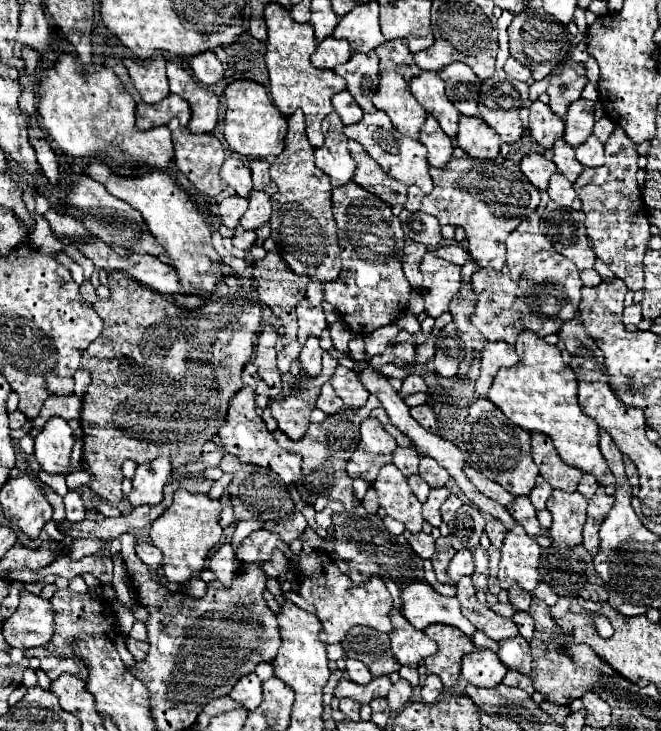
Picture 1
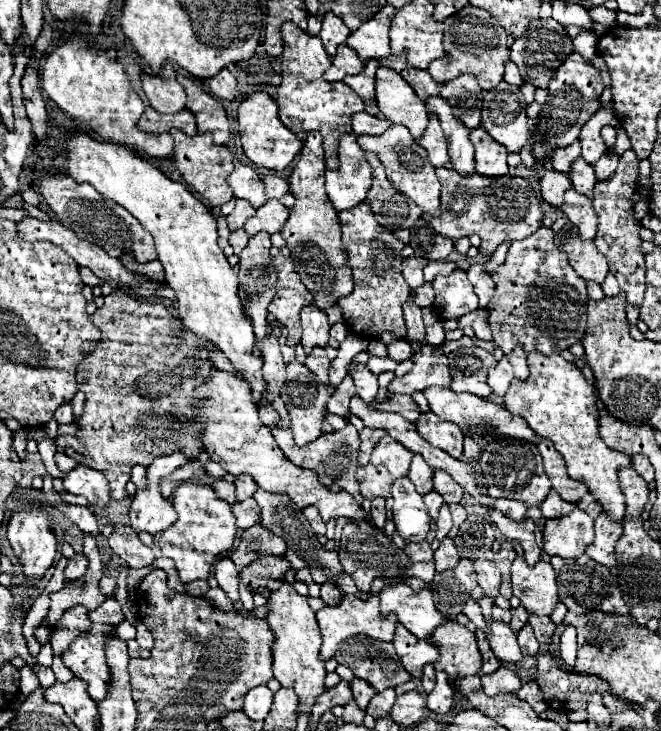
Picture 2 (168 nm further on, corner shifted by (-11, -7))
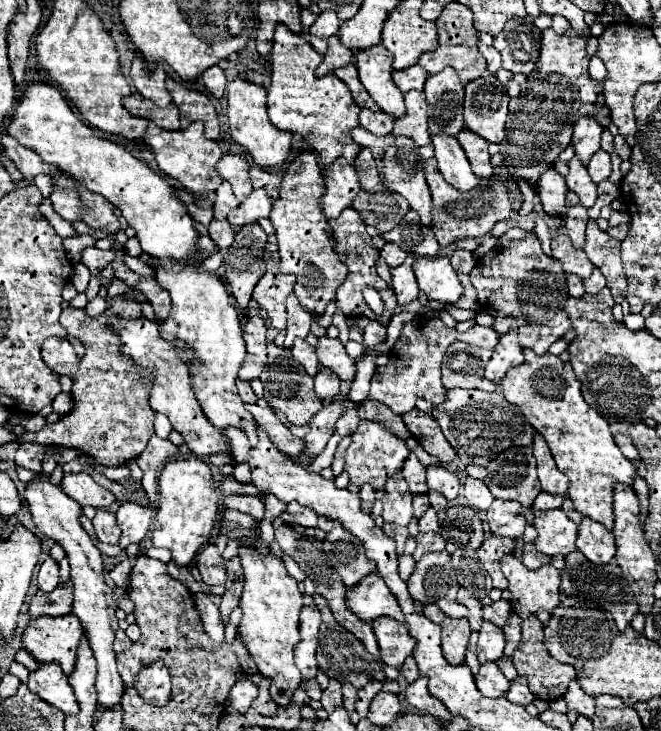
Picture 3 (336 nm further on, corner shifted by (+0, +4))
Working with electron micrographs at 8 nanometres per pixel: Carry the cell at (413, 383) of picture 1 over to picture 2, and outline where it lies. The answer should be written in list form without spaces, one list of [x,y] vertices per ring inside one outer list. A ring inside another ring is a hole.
[[[428,387],[428,389],[424,389],[424,397],[428,399],[430,411],[434,411],[442,421],[458,423],[462,427],[462,433],[472,435],[480,443],[484,443],[484,439],[496,437],[496,435],[512,435],[514,439],[524,439],[524,441],[530,441],[530,443],[536,441],[534,431],[528,429],[526,423],[520,417],[508,413],[502,405],[490,403],[490,401],[486,401],[482,397],[476,397],[472,393],[454,393],[452,389]]]

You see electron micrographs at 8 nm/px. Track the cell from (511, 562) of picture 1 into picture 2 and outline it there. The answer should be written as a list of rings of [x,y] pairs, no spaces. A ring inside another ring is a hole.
[[[518,555],[512,563],[512,591],[530,613],[550,615],[556,601],[556,573],[546,561],[538,561],[534,567]]]

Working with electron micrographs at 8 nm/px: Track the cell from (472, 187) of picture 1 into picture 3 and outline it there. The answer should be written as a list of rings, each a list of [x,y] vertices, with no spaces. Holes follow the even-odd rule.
[[[429,158],[423,162],[423,172],[433,196],[433,234],[439,242],[439,246],[451,246],[453,242],[461,238],[479,238],[487,236],[493,226],[501,220],[507,220],[515,214],[513,200],[507,194],[507,188],[503,182],[489,180],[483,186],[477,186],[471,194],[461,194],[451,184],[445,182],[437,168],[437,160]]]

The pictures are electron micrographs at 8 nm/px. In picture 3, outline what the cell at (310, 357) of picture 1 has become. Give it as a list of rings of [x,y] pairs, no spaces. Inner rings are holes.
[[[295,340],[293,348],[291,348],[291,354],[293,354],[295,360],[299,360],[299,364],[305,368],[305,372],[309,376],[317,374],[319,362],[317,362],[317,354],[315,354],[313,346],[309,346],[305,340]]]

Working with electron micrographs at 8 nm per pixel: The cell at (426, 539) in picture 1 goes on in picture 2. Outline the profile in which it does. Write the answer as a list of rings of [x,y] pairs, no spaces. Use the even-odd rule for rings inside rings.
[[[428,541],[424,543],[416,543],[416,545],[406,545],[406,555],[412,559],[412,561],[434,561],[434,551],[430,547]]]

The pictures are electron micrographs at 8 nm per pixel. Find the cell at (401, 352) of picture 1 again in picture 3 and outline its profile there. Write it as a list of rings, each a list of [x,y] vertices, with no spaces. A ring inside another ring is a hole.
[[[369,322],[365,328],[363,328],[363,344],[367,348],[375,346],[375,344],[381,344],[385,342],[385,326],[379,324],[379,322]]]

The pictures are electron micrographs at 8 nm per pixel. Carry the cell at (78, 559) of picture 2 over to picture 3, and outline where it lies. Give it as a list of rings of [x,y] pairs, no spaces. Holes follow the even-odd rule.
[[[51,556],[41,564],[39,574],[37,574],[37,582],[39,582],[41,592],[53,592],[57,588],[57,584],[59,584],[59,566]]]

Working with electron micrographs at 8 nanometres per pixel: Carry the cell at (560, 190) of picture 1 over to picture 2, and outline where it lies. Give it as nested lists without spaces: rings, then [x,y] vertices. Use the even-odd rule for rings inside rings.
[[[568,189],[564,195],[564,205],[562,205],[564,215],[580,229],[582,239],[594,239],[596,235],[596,225],[598,225],[598,215],[592,207],[592,199]]]

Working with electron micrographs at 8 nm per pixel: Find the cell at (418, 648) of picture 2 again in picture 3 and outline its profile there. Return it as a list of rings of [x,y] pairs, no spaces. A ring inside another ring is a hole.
[[[381,616],[373,620],[373,632],[377,636],[381,660],[387,666],[399,670],[403,666],[403,660],[413,652],[413,638],[409,636],[405,622],[397,622],[389,616]]]

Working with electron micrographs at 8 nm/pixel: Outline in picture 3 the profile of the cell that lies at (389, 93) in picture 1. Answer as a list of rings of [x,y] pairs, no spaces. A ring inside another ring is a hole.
[[[381,44],[359,50],[355,60],[359,80],[369,92],[369,96],[381,106],[383,112],[397,118],[405,114],[405,104],[401,90],[393,84],[391,64],[393,64],[393,54],[389,54],[389,50]]]

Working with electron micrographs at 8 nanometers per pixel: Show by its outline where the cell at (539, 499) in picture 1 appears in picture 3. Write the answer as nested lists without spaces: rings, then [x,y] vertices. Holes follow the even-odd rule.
[[[541,492],[537,498],[535,498],[535,504],[533,504],[533,510],[555,510],[555,508],[561,508],[565,496],[561,494],[547,494],[547,492]]]

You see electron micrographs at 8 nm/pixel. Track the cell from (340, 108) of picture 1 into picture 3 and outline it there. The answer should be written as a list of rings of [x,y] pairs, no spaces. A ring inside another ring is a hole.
[[[363,108],[359,120],[361,126],[375,136],[387,136],[393,130],[393,118],[385,112],[369,112],[367,108]]]

